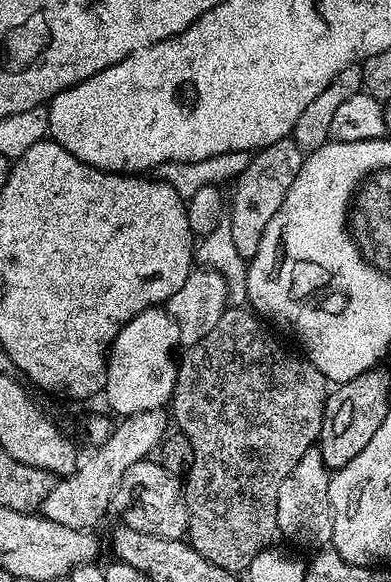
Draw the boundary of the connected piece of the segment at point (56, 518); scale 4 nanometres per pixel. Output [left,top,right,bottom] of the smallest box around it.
[40,408,171,530]

